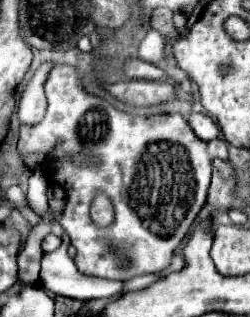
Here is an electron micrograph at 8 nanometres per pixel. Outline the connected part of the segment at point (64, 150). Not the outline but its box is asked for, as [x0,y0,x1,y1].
[17,65,228,285]

